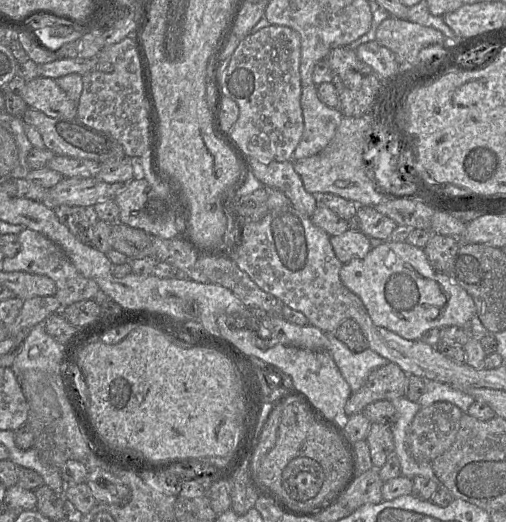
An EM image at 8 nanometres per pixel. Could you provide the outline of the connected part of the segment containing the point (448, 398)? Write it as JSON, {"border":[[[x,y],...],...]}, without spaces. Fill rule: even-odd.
{"border":[[[428,380],[426,381],[425,392],[417,403],[423,408],[435,402],[449,402],[460,408],[463,413],[466,413],[474,401],[475,399],[464,392],[463,389],[434,380]]]}

